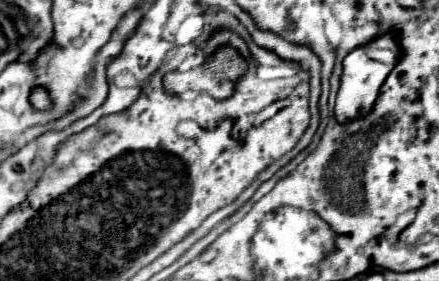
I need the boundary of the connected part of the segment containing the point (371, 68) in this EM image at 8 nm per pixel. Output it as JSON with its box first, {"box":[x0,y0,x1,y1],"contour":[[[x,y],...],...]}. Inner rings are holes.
{"box":[336,34,398,122],"contour":[[[386,34],[378,40],[374,40],[372,44],[366,44],[354,52],[350,52],[344,60],[344,72],[342,72],[342,82],[340,82],[340,90],[338,90],[338,98],[336,98],[336,120],[338,122],[346,122],[350,118],[356,118],[356,116],[362,116],[366,114],[370,108],[372,108],[372,102],[382,86],[382,82],[386,80],[388,72],[392,70],[390,64],[382,64],[374,58],[370,58],[370,52],[372,50],[398,50],[398,40],[394,34]]]}

